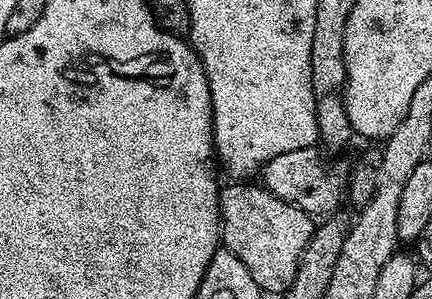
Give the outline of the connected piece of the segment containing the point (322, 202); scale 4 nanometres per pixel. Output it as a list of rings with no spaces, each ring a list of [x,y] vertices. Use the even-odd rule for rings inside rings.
[[[316,145],[307,148],[295,148],[295,152],[283,152],[272,158],[270,162],[260,167],[260,185],[270,190],[279,200],[287,204],[297,206],[310,216],[332,216],[338,213],[340,202],[343,202],[343,195],[347,190],[347,174],[337,166],[328,166],[321,159]]]

